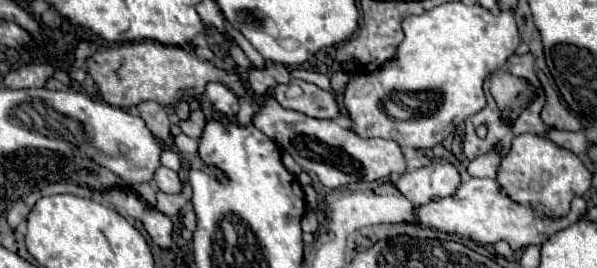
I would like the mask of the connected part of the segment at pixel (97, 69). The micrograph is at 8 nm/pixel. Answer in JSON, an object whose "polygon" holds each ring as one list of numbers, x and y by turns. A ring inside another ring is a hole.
{"polygon":[[141,41,141,43,127,43,127,45,115,45,107,47,103,51,95,53,95,61,87,61,87,71,95,79,99,93,105,103,129,109,135,107,143,101,157,101,159,105,177,105,183,97,189,97,193,91,193,97,203,95,205,85,215,81,227,85,241,103,241,109,245,107,247,101,247,87,241,83,241,77,237,73,223,71,215,67,211,61,201,61,195,55,183,51,181,47,171,47,171,45,161,45,157,41],[125,53,129,53,129,61,125,59],[147,59,151,59,151,69]]}

